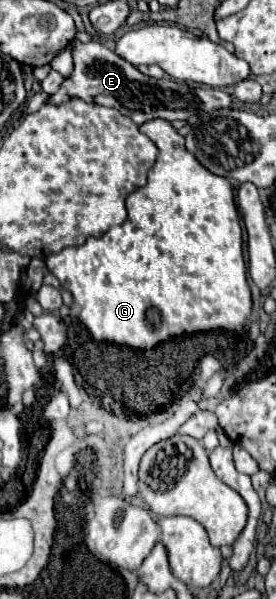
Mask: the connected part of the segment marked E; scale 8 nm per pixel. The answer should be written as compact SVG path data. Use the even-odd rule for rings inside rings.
M75 38L71 42L71 52L75 60L75 70L71 78L63 80L59 92L51 96L49 100L51 104L61 104L61 102L67 102L69 98L79 96L85 102L95 102L95 104L117 108L125 116L133 118L135 124L145 124L147 120L155 120L155 118L163 118L169 122L187 120L189 116L195 116L195 114L205 114L211 110L231 106L231 94L227 94L221 88L207 88L207 86L197 88L197 86L189 86L185 82L179 84L167 78L163 80L149 78L97 40L83 44Z

